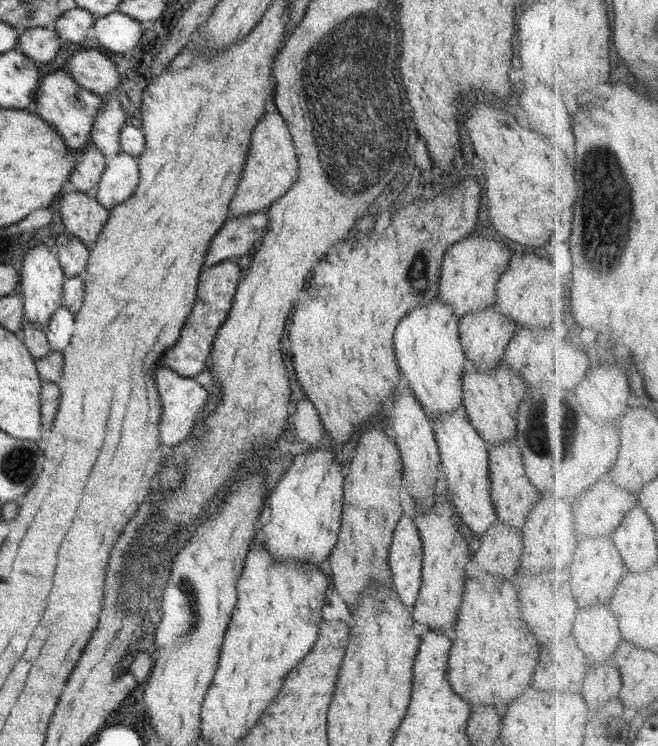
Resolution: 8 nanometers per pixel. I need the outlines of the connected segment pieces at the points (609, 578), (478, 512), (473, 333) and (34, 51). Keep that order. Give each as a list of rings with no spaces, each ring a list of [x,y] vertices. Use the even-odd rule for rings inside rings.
[[[586,538],[582,540],[576,562],[574,562],[574,592],[580,600],[580,606],[604,606],[616,597],[620,580],[624,580],[626,572],[629,572],[622,552],[618,550],[614,540],[604,540],[604,538]]]
[[[463,406],[454,411],[436,415],[431,423],[438,445],[439,462],[444,466],[444,476],[448,485],[446,495],[456,506],[460,518],[472,533],[477,534],[473,539],[475,542],[471,541],[474,549],[482,534],[486,533],[486,529],[492,527],[497,521],[497,514],[490,496],[488,443],[480,437],[476,427],[468,421],[468,415]]]
[[[494,305],[484,310],[464,314],[459,322],[460,340],[462,340],[466,358],[468,362],[471,362],[470,365],[476,368],[476,371],[490,371],[500,366],[510,339],[519,329],[514,319],[498,313]]]
[[[36,27],[24,29],[21,36],[18,37],[17,50],[25,54],[36,62],[44,64],[53,64],[61,50],[60,38],[58,32],[49,27]]]

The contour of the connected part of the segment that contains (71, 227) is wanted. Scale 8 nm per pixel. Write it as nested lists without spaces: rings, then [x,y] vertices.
[[[82,192],[64,193],[58,200],[58,212],[66,232],[80,239],[91,250],[110,214],[93,194]]]

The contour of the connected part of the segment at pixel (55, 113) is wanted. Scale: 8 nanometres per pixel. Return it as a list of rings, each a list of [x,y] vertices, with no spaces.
[[[63,67],[51,68],[50,73],[40,79],[36,93],[36,114],[40,119],[48,122],[49,126],[65,141],[65,146],[73,151],[83,150],[91,144],[92,123],[100,107],[102,96],[84,90]]]

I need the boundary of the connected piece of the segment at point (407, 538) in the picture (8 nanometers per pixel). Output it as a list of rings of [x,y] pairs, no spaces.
[[[403,514],[394,529],[388,566],[397,597],[406,606],[413,606],[417,602],[422,584],[422,559],[423,544],[418,526],[412,518]]]

